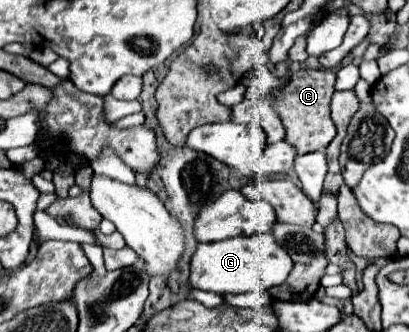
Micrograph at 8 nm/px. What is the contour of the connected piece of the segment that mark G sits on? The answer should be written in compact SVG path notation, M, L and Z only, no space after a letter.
M272 233L264 235L240 235L218 243L198 243L190 261L190 285L202 291L224 293L246 293L246 291L268 291L270 287L282 285L292 271L292 259L282 249Z

